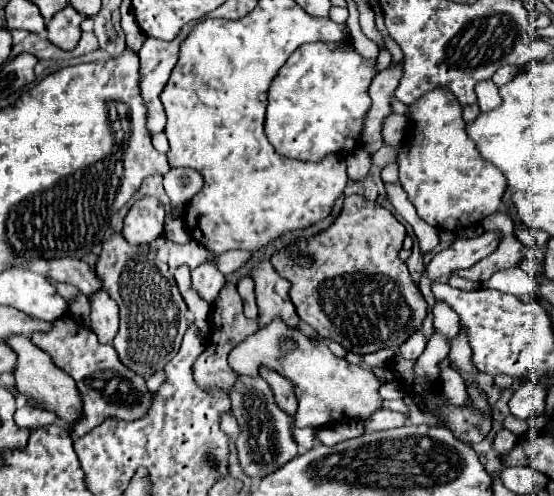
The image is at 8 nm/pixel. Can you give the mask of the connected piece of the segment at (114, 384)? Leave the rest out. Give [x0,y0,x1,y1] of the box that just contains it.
[31,314,153,436]

